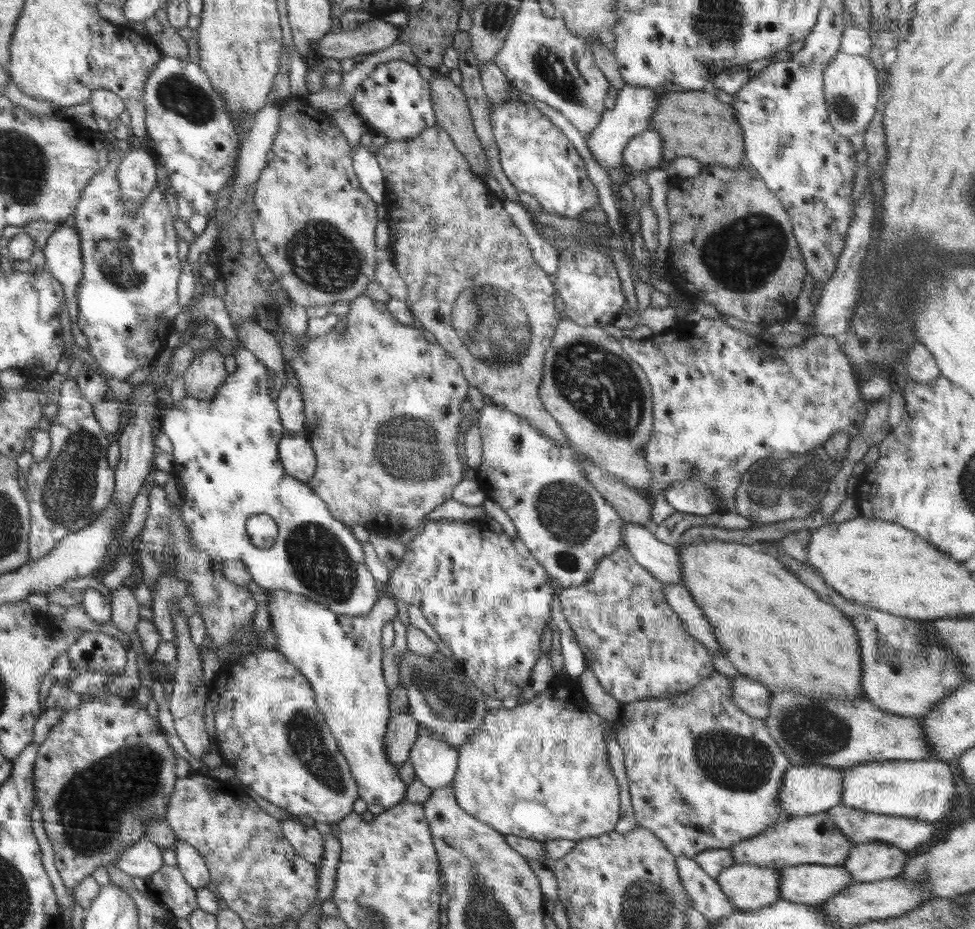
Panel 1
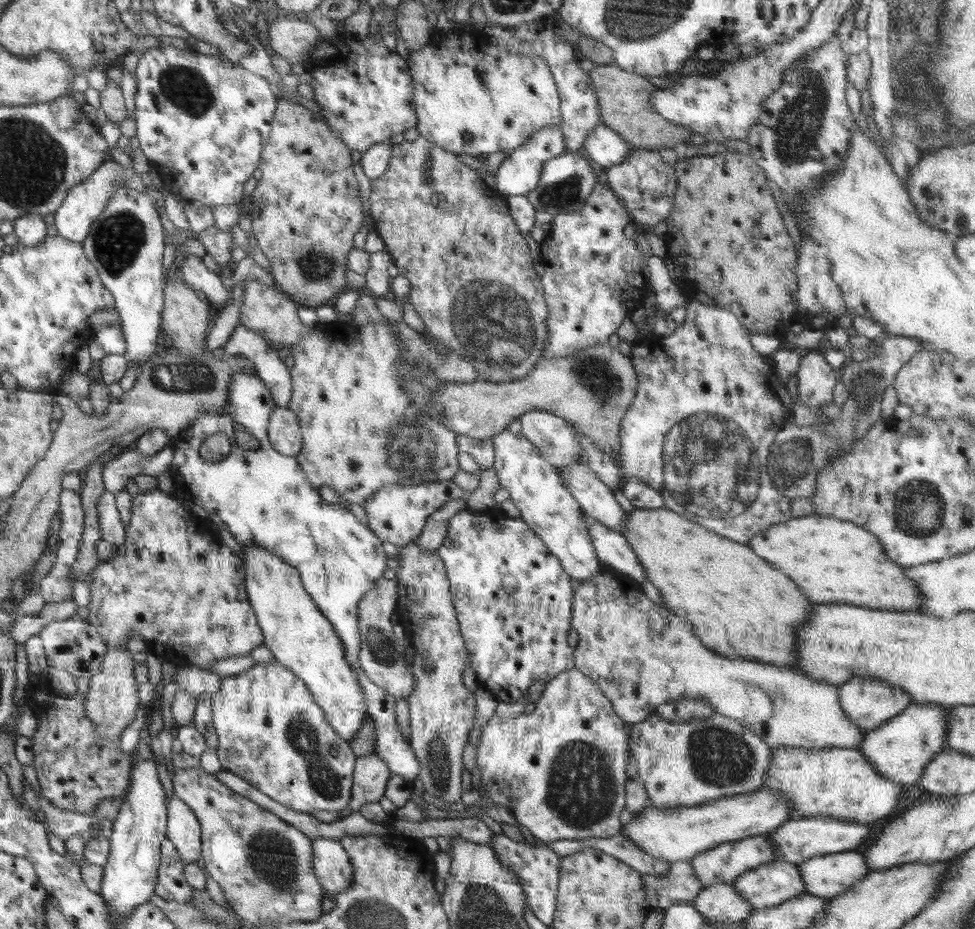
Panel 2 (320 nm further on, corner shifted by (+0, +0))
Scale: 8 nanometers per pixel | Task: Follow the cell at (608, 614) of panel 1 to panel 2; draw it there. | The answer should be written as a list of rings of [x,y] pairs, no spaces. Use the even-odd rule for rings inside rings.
[[[603,565],[596,576],[582,581],[581,585],[576,589],[576,592],[573,593],[571,627],[578,633],[578,644],[574,649],[575,668],[582,672],[582,674],[589,676],[600,687],[602,694],[607,696],[607,699],[610,700],[614,712],[617,713],[617,715],[628,725],[633,725],[646,720],[648,715],[654,712],[657,706],[669,703],[676,699],[697,698],[698,700],[707,700],[714,713],[722,714],[728,718],[737,720],[772,748],[800,747],[813,749],[842,747],[854,749],[857,748],[860,741],[864,740],[864,736],[868,734],[868,732],[862,731],[857,724],[850,722],[849,718],[847,718],[846,713],[840,706],[838,686],[828,684],[827,682],[812,680],[811,678],[804,676],[802,673],[786,667],[777,667],[760,661],[751,661],[750,659],[734,660],[730,657],[725,657],[724,655],[714,652],[712,649],[703,645],[699,639],[699,635],[694,633],[694,627],[687,620],[678,618],[678,616],[674,616],[672,612],[666,610],[666,607],[661,607],[660,605],[651,602],[642,593],[638,582],[611,566]]]

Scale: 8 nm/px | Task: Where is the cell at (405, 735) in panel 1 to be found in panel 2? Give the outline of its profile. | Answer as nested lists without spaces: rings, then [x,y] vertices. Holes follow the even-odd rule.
[[[375,752],[357,757],[349,812],[358,813],[365,804],[378,803],[379,798],[385,795],[390,775],[392,772],[387,764]]]

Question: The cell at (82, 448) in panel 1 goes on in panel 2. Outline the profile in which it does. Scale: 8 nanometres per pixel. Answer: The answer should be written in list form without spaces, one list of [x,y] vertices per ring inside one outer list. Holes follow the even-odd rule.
[[[104,492],[97,503],[97,513],[99,514],[102,539],[111,542],[115,546],[121,545],[126,538],[126,532],[118,509],[116,509],[116,500],[113,493]]]

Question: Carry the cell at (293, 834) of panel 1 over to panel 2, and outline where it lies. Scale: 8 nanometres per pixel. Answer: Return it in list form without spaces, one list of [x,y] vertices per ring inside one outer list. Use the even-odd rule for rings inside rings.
[[[317,838],[313,847],[314,868],[328,897],[347,890],[354,879],[354,868],[349,853],[340,841]]]

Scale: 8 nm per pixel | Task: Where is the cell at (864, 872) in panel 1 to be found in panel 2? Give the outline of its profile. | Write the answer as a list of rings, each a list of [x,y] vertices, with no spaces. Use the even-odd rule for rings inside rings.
[[[854,850],[811,857],[798,867],[805,894],[826,899],[846,892],[870,873],[865,856]]]

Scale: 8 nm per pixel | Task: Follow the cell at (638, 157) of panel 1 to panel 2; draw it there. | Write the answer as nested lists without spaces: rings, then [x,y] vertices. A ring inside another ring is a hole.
[[[600,125],[588,131],[582,151],[595,166],[603,170],[621,163],[634,148],[616,131]]]

